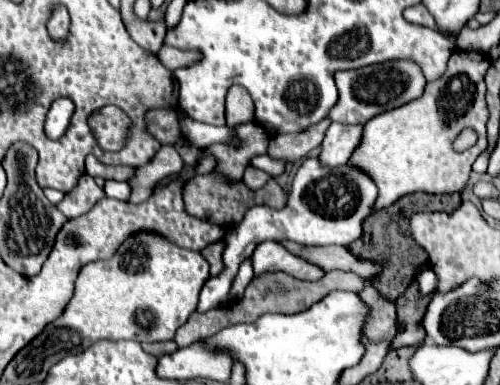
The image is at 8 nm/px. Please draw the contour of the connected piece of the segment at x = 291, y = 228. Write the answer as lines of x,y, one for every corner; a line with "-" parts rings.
307,158
295,174
293,188
289,192
287,206
281,210
273,210
267,206
253,206
241,224
231,228
225,236
223,250
223,272
219,276
211,276
201,294
197,312
207,312
211,308
219,308
229,302
233,278
237,276
239,264
249,258
255,246
263,240
291,240
305,246
331,246
341,244
347,246
361,236
361,222
371,214
373,202
377,198
377,186
363,172
345,166
339,168
323,168
317,158

